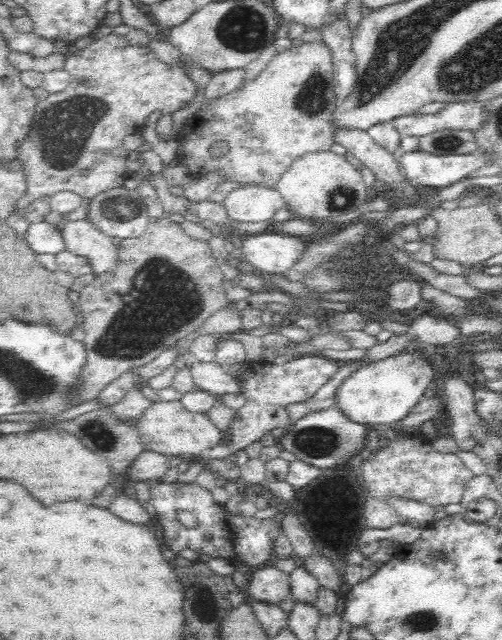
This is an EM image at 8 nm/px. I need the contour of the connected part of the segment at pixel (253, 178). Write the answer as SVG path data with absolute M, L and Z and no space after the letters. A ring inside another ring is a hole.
M322 40L305 42L277 53L259 76L253 80L244 79L233 92L210 103L203 102L201 109L184 120L181 127L174 132L174 139L178 142L177 157L193 179L216 170L225 181L273 189L283 173L287 172L287 168L303 154L332 150L335 143L332 117L336 105L331 51ZM218 140L227 140L227 148L233 150L227 150L223 156L215 158L211 156L209 148Z

